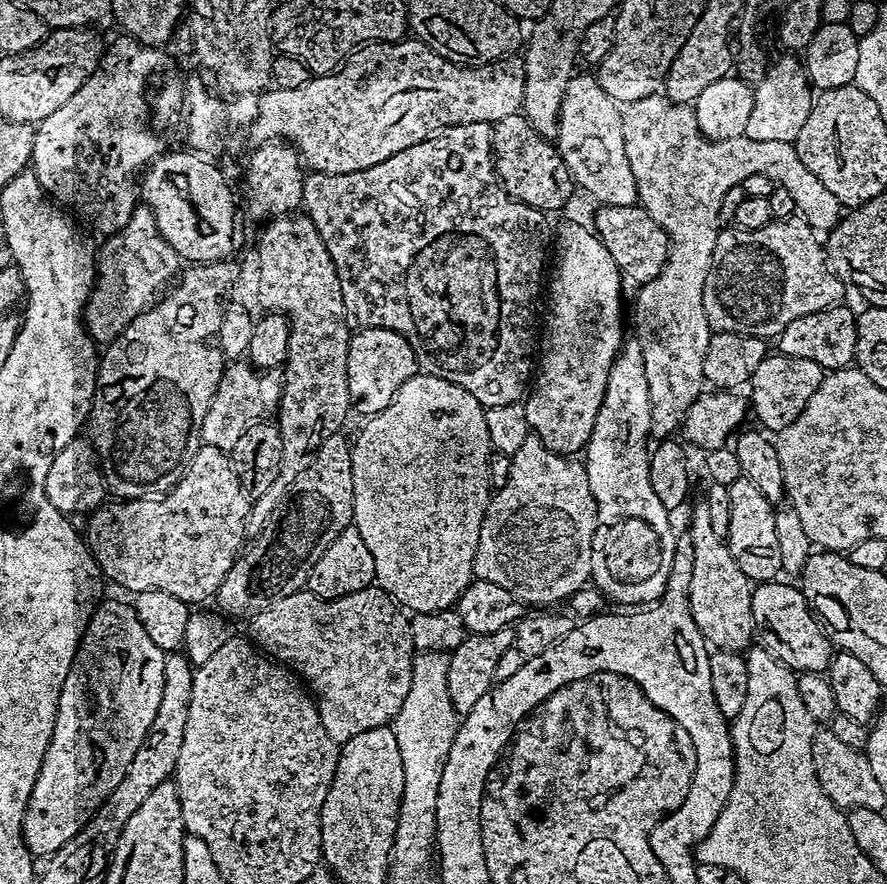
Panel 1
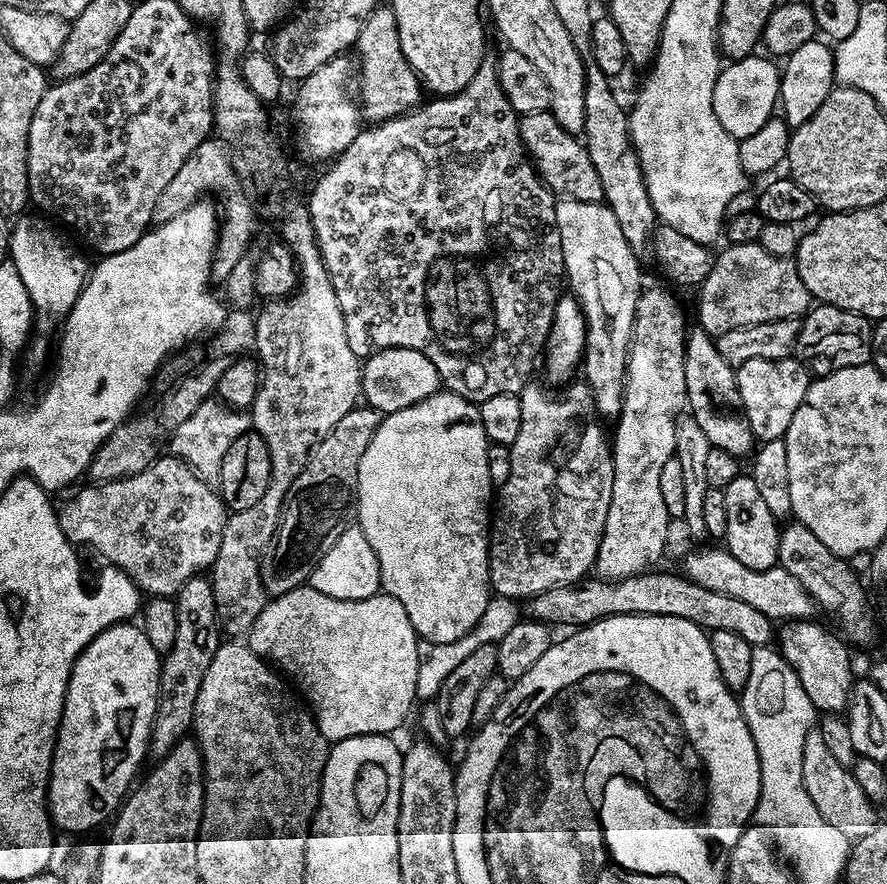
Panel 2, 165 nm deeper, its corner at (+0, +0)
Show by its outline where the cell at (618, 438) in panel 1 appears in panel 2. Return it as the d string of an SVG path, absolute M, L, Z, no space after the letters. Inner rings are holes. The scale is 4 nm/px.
M567 198L557 199L556 221L558 234L562 238L562 258L566 273L566 284L571 295L580 302L584 312L584 321L588 323L584 359L582 361L582 376L596 403L596 410L601 417L619 417L624 401L624 379L628 365L628 348L632 345L632 331L636 321L636 303L642 291L640 285L641 261L630 250L626 238L622 238L622 229L618 227L618 218L601 202L578 202Z

